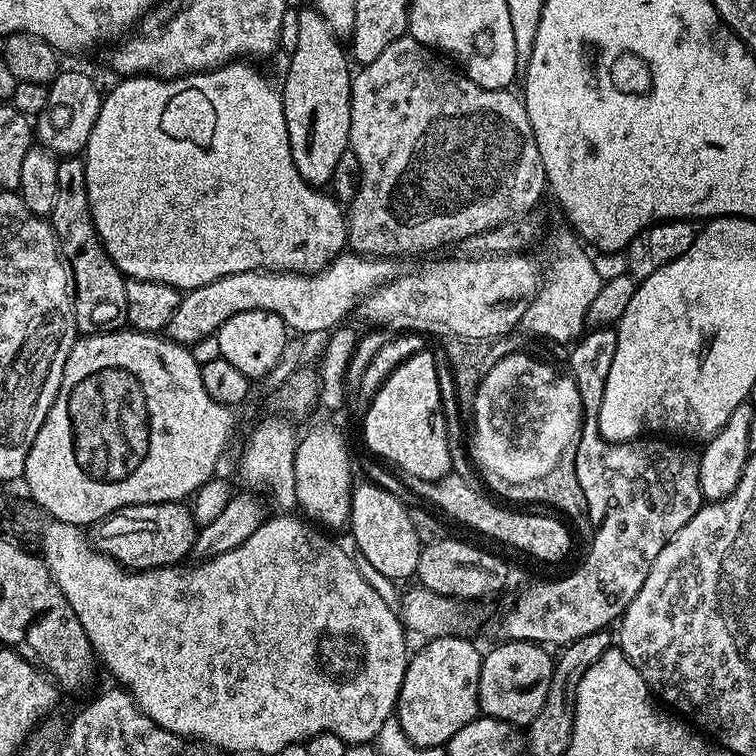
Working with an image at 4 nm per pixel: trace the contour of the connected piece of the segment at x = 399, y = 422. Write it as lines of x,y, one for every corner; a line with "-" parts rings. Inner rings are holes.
418,352
397,363
382,381
362,420
364,440
374,455
397,464
401,473
414,478
440,480
453,471
452,448
448,445
448,424
440,401
440,372
430,352

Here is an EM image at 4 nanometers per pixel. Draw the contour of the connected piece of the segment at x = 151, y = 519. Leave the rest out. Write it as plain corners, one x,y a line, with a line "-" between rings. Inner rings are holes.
173,502
170,504
135,504
129,508
121,508
119,512
114,512
105,520
101,520
95,531
91,533
90,539
97,552
105,552
111,560
117,560
129,570
143,570
179,565
183,561
180,559
191,553
197,535
198,525
192,516
191,507
184,502

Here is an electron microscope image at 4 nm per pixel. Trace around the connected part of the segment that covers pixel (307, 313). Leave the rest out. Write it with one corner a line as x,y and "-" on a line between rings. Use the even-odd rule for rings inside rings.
341,254
332,260
326,267
322,269
321,272
314,272
311,274
297,274
294,272
243,272
242,274
230,274
226,278
218,278
218,282
210,282
206,286
198,286
197,288
191,289
187,294
181,295
180,305
178,310
174,312
174,318
170,318
168,327
166,329
166,335
169,340
178,342
185,346
191,346
198,341
205,339
207,336
215,336
219,332
220,328
226,321
230,318
234,318
234,314
242,314
246,310
266,310
267,312
273,312
278,314
278,318
282,318
282,322
296,334
304,334
300,332
325,332
325,334
331,333
333,329
337,326
343,325
345,323
344,318
349,314
349,316
355,311
357,304
364,299
365,296
369,296
375,288
380,288
384,284
387,284
389,280
393,280
394,277
401,275
402,268
399,268
397,261
392,258
369,258
367,256
362,256
359,254

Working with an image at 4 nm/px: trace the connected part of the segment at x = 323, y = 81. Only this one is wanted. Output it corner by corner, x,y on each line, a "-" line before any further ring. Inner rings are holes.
311,6
298,11
298,40
291,45
288,73
282,83
286,130
290,134
290,150
294,166
308,184
324,186
338,166
338,158
349,151
350,94
353,73
348,72
350,56
341,37
330,30
330,22

